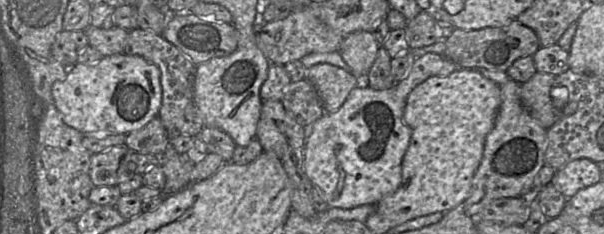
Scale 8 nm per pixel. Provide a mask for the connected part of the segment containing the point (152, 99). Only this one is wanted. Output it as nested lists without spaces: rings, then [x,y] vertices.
[[[119,53],[96,64],[76,63],[68,68],[66,79],[53,83],[52,96],[65,124],[85,136],[127,135],[158,116],[162,104],[160,69],[143,57]]]

